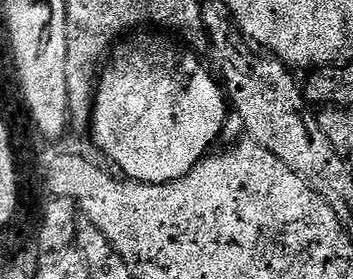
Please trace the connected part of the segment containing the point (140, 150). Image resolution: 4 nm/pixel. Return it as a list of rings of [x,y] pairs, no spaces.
[[[148,34],[117,43],[107,61],[108,69],[106,64],[99,73],[90,133],[127,179],[140,184],[169,184],[209,155],[208,147],[225,131],[224,115],[230,108],[221,81],[219,84],[208,73],[194,53],[179,48],[167,35],[144,35]]]

